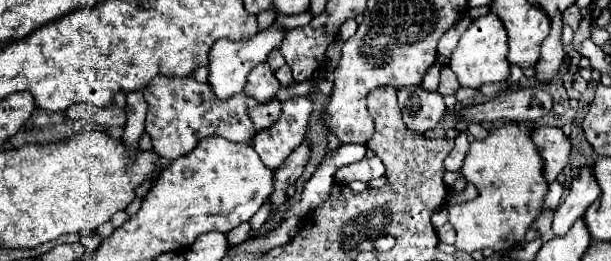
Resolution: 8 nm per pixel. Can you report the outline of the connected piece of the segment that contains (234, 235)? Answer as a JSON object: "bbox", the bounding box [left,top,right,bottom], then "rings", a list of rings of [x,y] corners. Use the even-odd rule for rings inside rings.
{"bbox":[226,223,250,245],"rings":[[[244,223],[244,225],[236,227],[236,229],[232,229],[230,233],[226,233],[226,237],[230,239],[228,243],[232,243],[232,245],[240,245],[240,243],[244,243],[244,241],[250,237],[250,229],[248,229],[248,225]]]}

